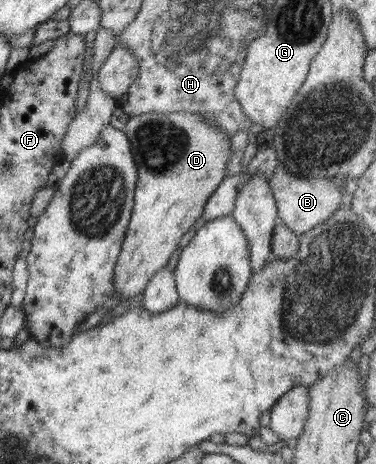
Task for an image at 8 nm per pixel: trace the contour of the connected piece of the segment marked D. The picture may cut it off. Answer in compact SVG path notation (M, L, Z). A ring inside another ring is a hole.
M153 112L131 117L123 132L129 139L131 154L139 170L139 180L134 192L135 206L115 265L115 288L110 305L143 293L149 279L159 269L167 268L167 262L180 246L181 238L195 224L195 220L202 216L208 198L226 177L227 167L232 159L230 136L223 129L187 112Z

